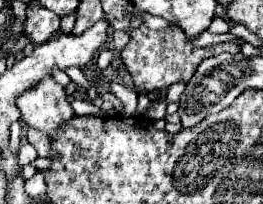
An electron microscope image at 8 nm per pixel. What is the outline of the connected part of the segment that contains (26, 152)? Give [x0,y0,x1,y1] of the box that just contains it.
[18,143,38,165]

